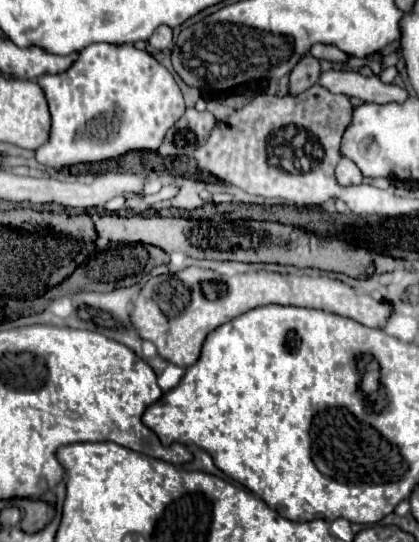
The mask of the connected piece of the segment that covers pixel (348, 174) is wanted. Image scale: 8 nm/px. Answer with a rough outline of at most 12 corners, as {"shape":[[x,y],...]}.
{"shape":[[350,158],[336,166],[340,186],[356,186],[362,172]]}

